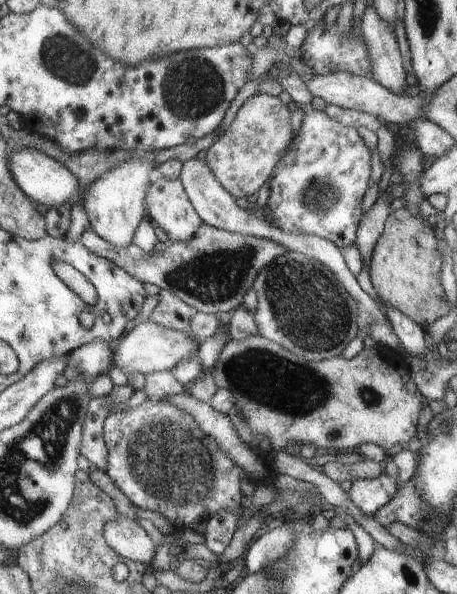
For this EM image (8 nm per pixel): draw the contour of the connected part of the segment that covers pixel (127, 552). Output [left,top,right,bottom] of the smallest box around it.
[102,515,156,565]

